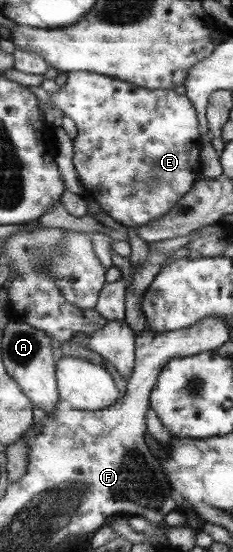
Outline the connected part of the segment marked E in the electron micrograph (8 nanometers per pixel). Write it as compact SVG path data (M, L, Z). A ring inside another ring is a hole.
M72 71L67 74L68 79L58 92L46 92L42 86L34 86L29 90L33 91L34 95L37 95L38 99L42 100L42 103L54 104L58 109L61 109L64 112L64 116L68 116L72 121L74 121L78 131L76 137L73 139L73 167L76 170L76 175L78 176L80 183L87 189L86 195L98 203L98 205L100 205L112 220L127 227L126 233L128 233L130 237L130 243L132 243L133 248L129 257L130 262L134 268L138 268L138 270L140 270L140 266L148 260L150 247L148 243L136 236L136 232L134 232L133 227L146 225L156 217L166 215L177 204L177 201L180 201L180 199L182 199L182 197L192 189L192 185L194 185L194 181L198 179L198 175L203 173L201 163L201 122L199 115L197 114L197 109L192 107L193 102L189 97L186 97L186 94L176 95L174 90L144 89L144 87L138 87L133 83L128 83L126 80L120 80L113 76L100 75L98 73L90 73L87 71Z

